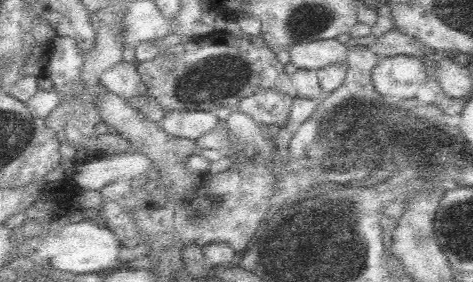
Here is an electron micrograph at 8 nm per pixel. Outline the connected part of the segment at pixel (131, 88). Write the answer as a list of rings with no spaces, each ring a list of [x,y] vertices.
[[[117,62],[101,74],[100,87],[126,100],[147,93],[147,86],[137,71],[136,63]]]

